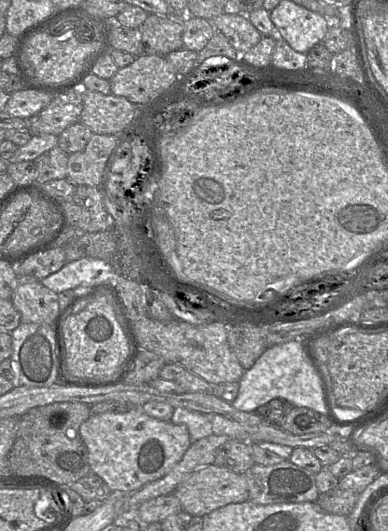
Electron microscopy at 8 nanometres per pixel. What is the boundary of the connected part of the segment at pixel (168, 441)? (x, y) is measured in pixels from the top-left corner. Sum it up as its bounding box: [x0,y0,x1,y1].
[80,408,191,491]

